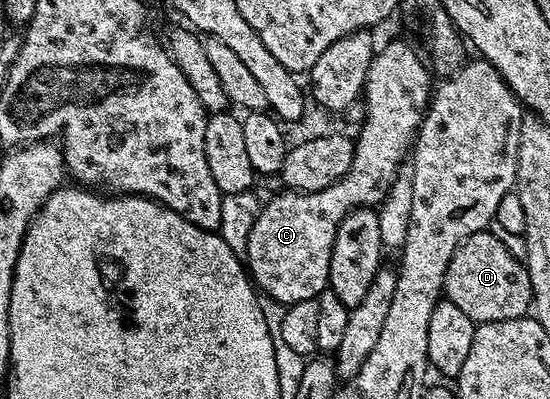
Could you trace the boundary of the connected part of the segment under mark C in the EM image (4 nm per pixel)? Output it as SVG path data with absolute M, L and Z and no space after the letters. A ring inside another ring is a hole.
M410 43L381 45L364 81L362 102L368 105L368 111L360 135L355 135L352 163L347 172L324 190L309 194L283 192L261 205L260 214L250 228L246 269L267 297L289 307L295 302L317 299L322 291L329 289L330 256L338 224L351 210L375 207L375 202L387 196L396 169L409 153L422 115L428 109L434 90L431 77L429 63Z

